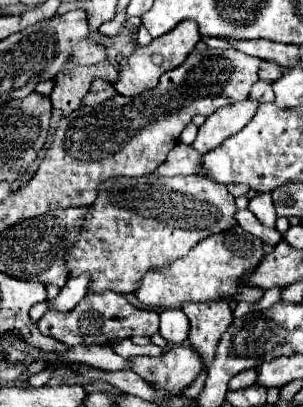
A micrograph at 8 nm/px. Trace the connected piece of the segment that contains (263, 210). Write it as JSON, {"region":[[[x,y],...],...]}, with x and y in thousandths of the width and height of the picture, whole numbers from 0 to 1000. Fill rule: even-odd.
{"region":[[[848,477],[842,486],[828,486],[822,516],[828,516],[875,555],[908,555],[914,531],[908,531],[908,511],[901,511],[894,477]]]}

